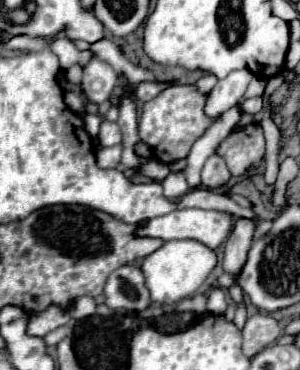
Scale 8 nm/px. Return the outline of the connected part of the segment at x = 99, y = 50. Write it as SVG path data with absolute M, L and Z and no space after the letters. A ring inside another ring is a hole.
M104 38L100 42L94 42L90 46L90 50L94 52L96 58L108 62L116 70L116 74L126 74L126 76L136 76L140 80L148 80L148 70L144 70L144 68L140 68L136 64L130 64L124 58L124 54L118 50L118 46L114 42L110 42L108 38Z

